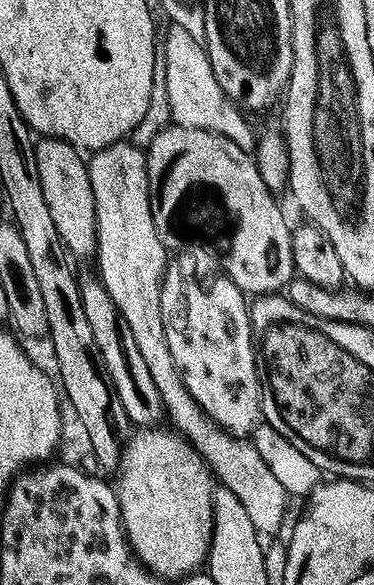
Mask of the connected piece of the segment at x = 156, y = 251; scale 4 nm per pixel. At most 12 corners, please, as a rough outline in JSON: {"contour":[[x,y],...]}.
{"contour":[[146,152],[87,161],[98,279],[158,384],[165,413],[256,531],[288,495],[249,439],[213,422],[166,346]]}

